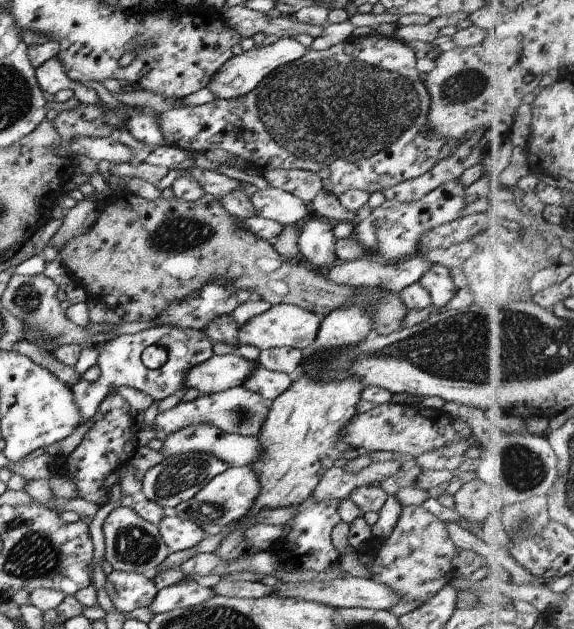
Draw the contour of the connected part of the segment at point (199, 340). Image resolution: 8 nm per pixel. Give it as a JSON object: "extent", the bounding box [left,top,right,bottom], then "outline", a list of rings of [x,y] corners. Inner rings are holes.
{"extent":[69,324,213,424],"outline":[[[166,324],[133,334],[114,335],[111,340],[101,347],[98,353],[99,378],[94,383],[80,379],[69,387],[79,411],[79,423],[83,424],[85,421],[88,421],[96,413],[102,399],[114,391],[116,387],[120,387],[120,385],[138,389],[138,391],[150,395],[151,399],[157,402],[164,399],[164,397],[181,388],[183,375],[186,370],[213,356],[213,343],[202,330],[172,327]],[[148,345],[158,345],[158,347],[162,347],[166,351],[166,363],[162,367],[151,370],[146,369],[140,363],[140,353]]]}

